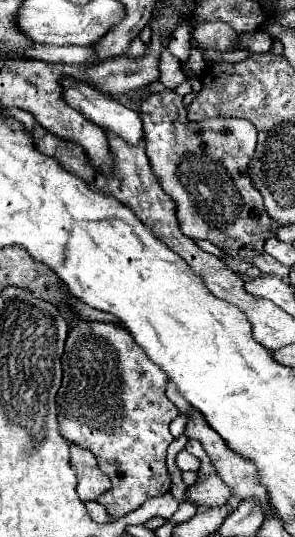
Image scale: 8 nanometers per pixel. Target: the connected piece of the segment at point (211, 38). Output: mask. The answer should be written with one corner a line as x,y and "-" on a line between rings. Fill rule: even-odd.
203,22
197,24
193,30
193,38
201,44
201,48
209,48
209,50
233,50
237,44
237,34
231,26
227,26
225,22
-
219,42
225,42
223,46
217,46

